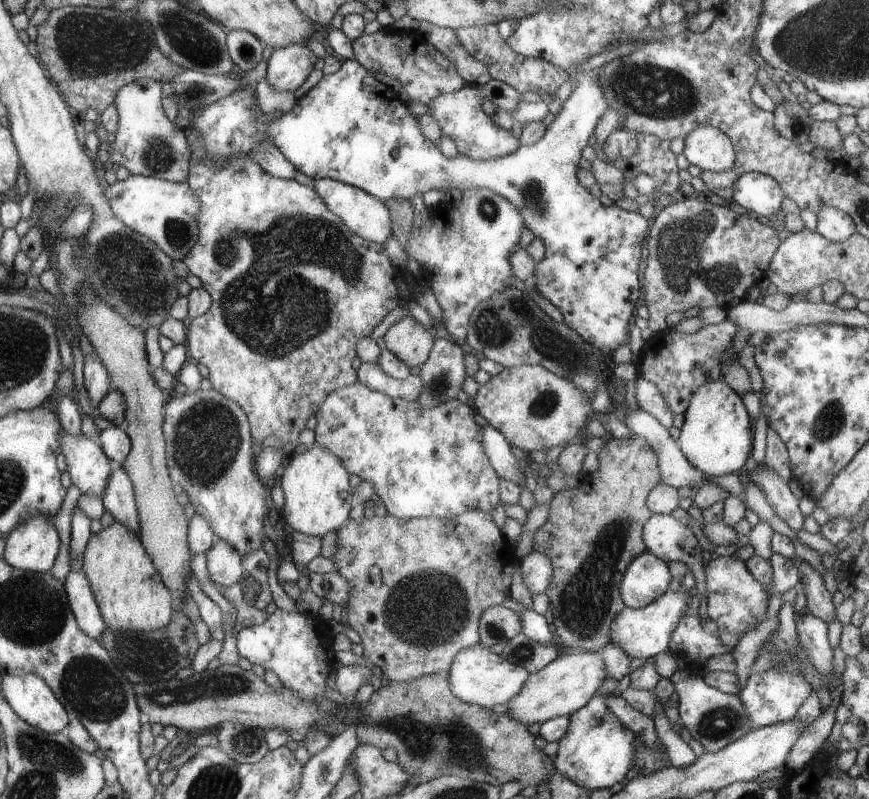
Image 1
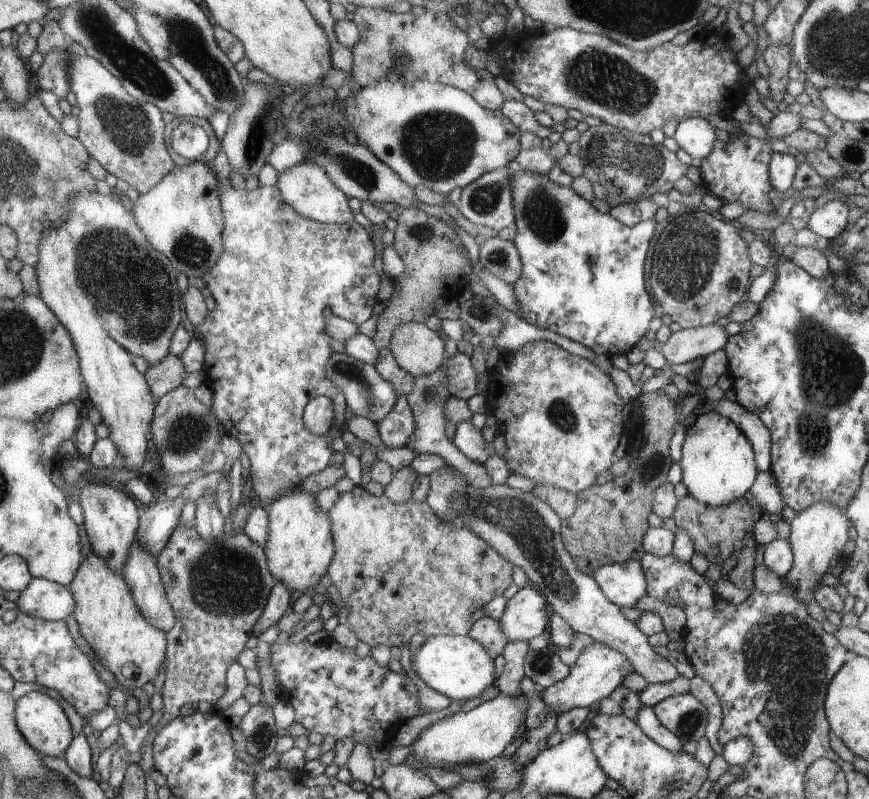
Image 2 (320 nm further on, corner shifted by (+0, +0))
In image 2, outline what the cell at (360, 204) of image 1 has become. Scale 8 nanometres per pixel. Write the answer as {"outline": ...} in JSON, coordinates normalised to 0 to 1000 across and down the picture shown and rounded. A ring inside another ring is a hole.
{"outline":[[[349,204],[320,217],[318,233],[331,255],[336,257],[342,268],[369,279],[402,279],[405,277],[405,263],[400,258],[400,248],[390,237],[372,210],[361,204]]]}

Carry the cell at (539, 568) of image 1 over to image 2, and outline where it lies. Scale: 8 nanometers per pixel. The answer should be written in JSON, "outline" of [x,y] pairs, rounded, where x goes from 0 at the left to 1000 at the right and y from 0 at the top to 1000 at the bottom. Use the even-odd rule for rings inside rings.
{"outline":[[[603,735],[583,751],[581,765],[572,776],[586,802],[608,805],[611,798],[628,792],[632,770],[628,750],[611,735]]]}

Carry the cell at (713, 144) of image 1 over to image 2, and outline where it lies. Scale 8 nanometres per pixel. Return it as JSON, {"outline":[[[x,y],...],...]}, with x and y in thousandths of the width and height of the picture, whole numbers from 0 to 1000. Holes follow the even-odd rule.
{"outline":[[[807,146],[786,148],[779,156],[774,173],[785,188],[796,198],[812,198],[825,179],[824,165],[814,150]]]}

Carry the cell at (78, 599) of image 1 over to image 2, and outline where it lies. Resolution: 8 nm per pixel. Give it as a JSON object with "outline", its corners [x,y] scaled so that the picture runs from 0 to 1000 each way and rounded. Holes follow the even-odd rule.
{"outline":[[[38,722],[37,728],[28,740],[24,740],[17,755],[21,765],[54,777],[71,777],[77,771],[83,773],[87,758],[87,752],[79,735],[44,722]]]}

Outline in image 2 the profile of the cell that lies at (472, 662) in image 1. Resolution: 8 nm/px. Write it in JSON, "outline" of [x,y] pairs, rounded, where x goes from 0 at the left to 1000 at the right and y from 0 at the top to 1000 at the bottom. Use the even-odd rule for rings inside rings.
{"outline":[[[499,795],[490,800],[473,827],[466,827],[478,845],[497,864],[517,871],[520,876],[536,876],[550,871],[562,859],[567,857],[568,824],[550,802],[536,795]]]}

